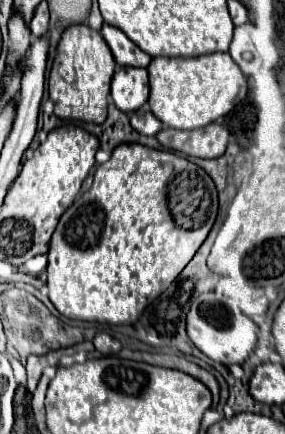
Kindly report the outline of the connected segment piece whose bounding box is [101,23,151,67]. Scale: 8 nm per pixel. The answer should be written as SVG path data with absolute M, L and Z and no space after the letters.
M103 25L101 35L105 37L115 61L119 65L131 65L131 67L147 67L151 61L151 55L141 51L123 31L119 31L113 25Z

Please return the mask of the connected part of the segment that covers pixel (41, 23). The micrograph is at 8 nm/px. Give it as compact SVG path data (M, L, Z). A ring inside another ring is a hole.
M41 1L39 7L35 9L35 15L29 23L29 29L33 33L33 37L45 37L49 31L49 9L47 9L47 1Z

